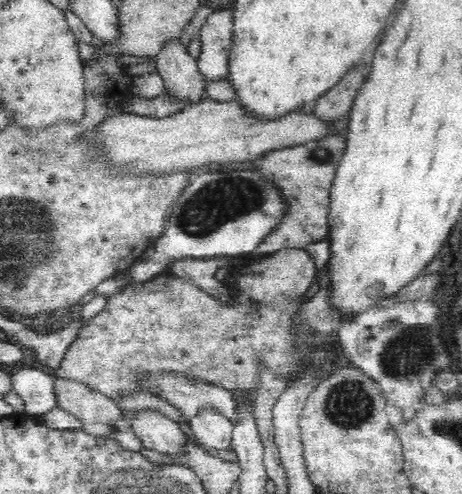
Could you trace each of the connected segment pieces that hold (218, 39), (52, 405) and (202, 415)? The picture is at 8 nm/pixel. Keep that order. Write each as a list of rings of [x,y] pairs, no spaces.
[[[222,9],[208,16],[197,37],[201,40],[201,51],[197,58],[198,71],[203,81],[229,80],[229,56],[233,43],[232,10]]]
[[[22,368],[9,373],[11,390],[24,403],[26,416],[42,416],[58,408],[53,391],[53,380],[42,370]]]
[[[204,407],[191,419],[189,426],[191,434],[207,450],[222,457],[233,457],[233,422],[215,407]]]

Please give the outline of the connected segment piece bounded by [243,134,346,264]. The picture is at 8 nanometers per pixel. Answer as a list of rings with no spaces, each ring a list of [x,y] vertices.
[[[330,135],[322,140],[272,149],[254,160],[254,171],[277,190],[283,200],[284,210],[277,225],[251,253],[243,256],[247,264],[262,261],[262,258],[282,249],[306,249],[310,244],[329,238],[331,226],[328,216],[332,182],[345,148],[344,136]]]

